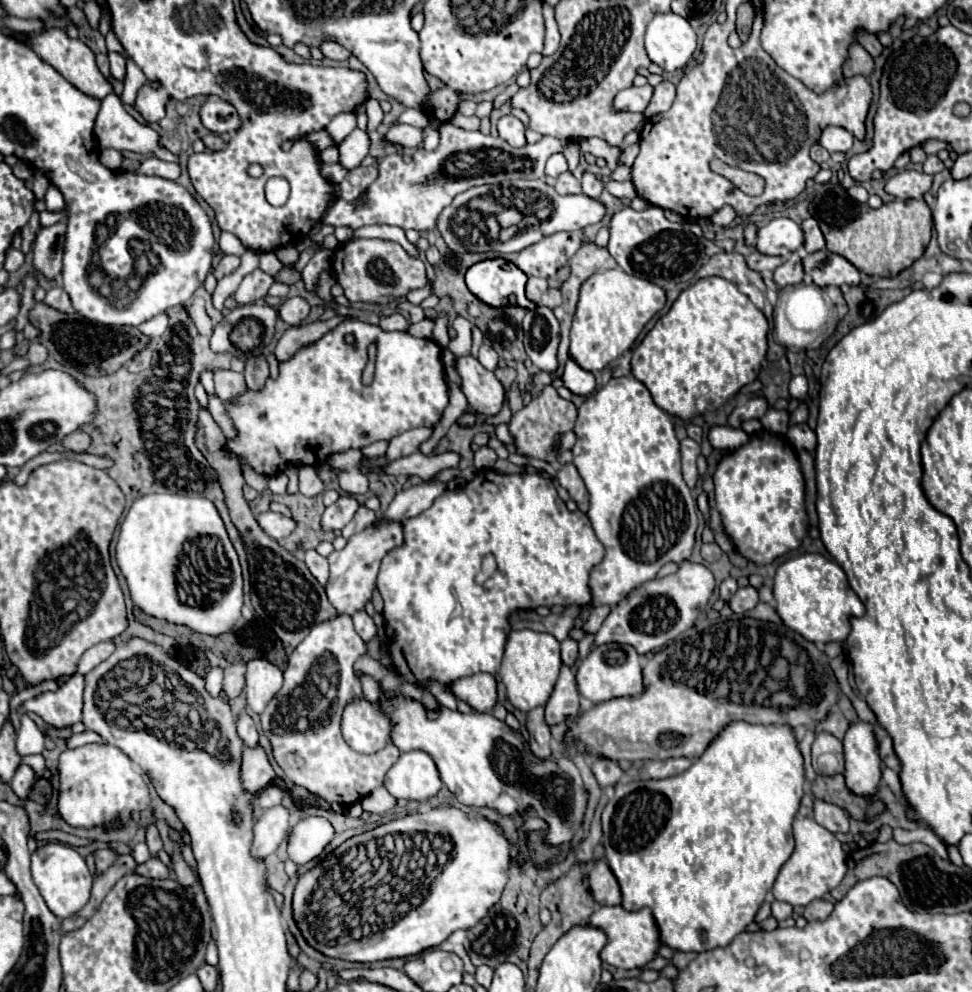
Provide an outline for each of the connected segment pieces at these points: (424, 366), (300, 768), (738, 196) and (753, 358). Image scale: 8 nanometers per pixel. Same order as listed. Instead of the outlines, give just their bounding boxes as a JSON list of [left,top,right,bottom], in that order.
[[226,320,448,476],[260,614,400,806],[632,11,872,218],[632,276,768,420]]

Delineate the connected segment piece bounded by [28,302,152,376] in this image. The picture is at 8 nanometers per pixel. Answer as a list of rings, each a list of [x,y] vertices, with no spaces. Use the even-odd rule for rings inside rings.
[[[36,302],[34,308],[28,314],[30,322],[40,330],[40,342],[52,342],[58,356],[62,358],[62,362],[68,362],[70,368],[86,374],[86,376],[100,376],[100,374],[112,374],[116,372],[122,364],[118,364],[118,354],[124,354],[126,350],[130,352],[128,362],[142,352],[152,338],[142,334],[138,328],[130,328],[130,326],[122,326],[122,328],[110,328],[110,326],[100,326],[100,324],[92,324],[88,320],[84,320],[78,314],[64,314],[58,312],[50,306],[46,306],[44,302]],[[94,362],[96,362],[96,370],[94,370]]]

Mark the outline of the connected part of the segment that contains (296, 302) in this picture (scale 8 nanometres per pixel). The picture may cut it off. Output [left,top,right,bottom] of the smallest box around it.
[278,298,310,326]

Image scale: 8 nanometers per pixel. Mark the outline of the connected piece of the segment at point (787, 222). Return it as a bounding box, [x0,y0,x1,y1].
[756,218,804,256]

